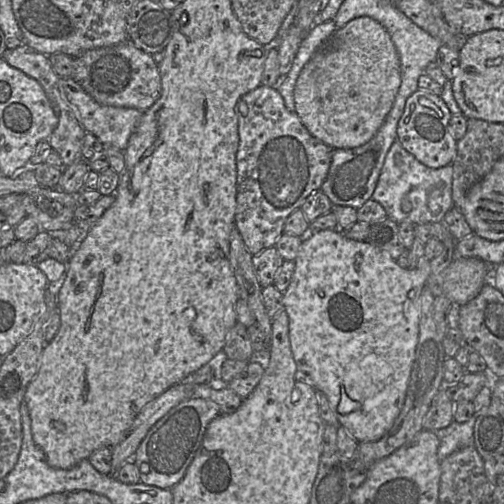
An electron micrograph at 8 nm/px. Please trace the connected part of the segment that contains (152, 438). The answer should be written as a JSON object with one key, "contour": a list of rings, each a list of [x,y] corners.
{"contour":[[[202,396],[191,397],[173,407],[150,428],[132,458],[139,470],[140,482],[172,489],[192,462],[208,424],[220,413],[217,403]]]}

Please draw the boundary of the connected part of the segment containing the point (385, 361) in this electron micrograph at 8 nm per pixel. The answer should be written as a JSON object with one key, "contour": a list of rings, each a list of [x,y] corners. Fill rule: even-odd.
{"contour":[[[323,230],[309,232],[304,238],[295,262],[295,270],[291,283],[283,293],[283,304],[289,317],[289,338],[291,350],[297,366],[297,379],[323,392],[329,400],[330,408],[336,415],[339,425],[359,443],[373,442],[381,439],[393,426],[404,404],[411,367],[419,337],[419,323],[421,314],[421,294],[430,275],[430,261],[425,257],[415,269],[400,267],[387,253],[382,252],[368,241],[355,241],[345,237],[342,230]],[[342,392],[348,397],[361,403],[361,407],[348,414],[338,412],[338,403]]]}

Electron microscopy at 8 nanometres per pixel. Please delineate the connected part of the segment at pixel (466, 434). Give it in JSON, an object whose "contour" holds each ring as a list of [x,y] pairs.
{"contour":[[[476,412],[468,421],[458,423],[454,420],[446,428],[434,431],[440,440],[438,448],[438,458],[440,462],[457,450],[475,446],[475,421]]]}

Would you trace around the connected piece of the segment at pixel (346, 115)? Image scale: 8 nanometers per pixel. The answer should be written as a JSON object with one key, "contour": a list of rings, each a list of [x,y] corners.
{"contour":[[[358,17],[324,40],[301,70],[294,88],[295,112],[309,133],[327,146],[353,149],[364,145],[377,133],[400,85],[400,59],[389,33],[373,18]]]}

